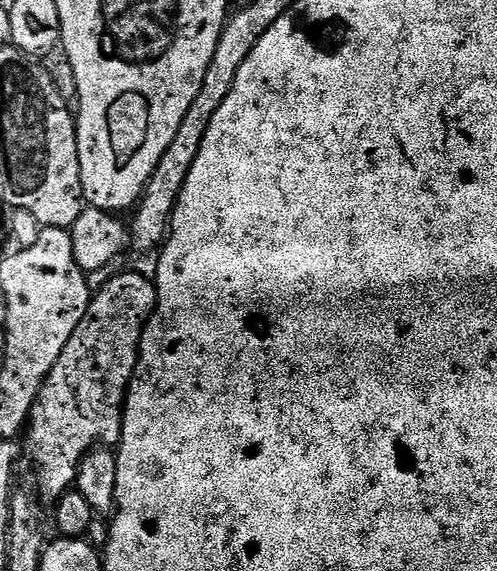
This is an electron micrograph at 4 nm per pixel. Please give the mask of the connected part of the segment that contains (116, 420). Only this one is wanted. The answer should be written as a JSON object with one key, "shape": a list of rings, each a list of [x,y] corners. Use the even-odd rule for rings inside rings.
{"shape":[[[120,274],[117,278],[110,279],[97,294],[95,291],[91,295],[88,307],[86,308],[86,316],[82,316],[78,328],[74,328],[74,336],[70,336],[66,348],[62,348],[62,356],[58,356],[54,368],[50,368],[50,372],[38,392],[36,403],[32,405],[32,415],[28,417],[26,427],[26,438],[28,434],[28,458],[32,461],[33,468],[36,469],[37,488],[35,487],[35,489],[45,503],[47,503],[46,501],[48,501],[48,504],[55,503],[57,498],[60,498],[64,494],[67,494],[69,490],[73,489],[76,481],[76,473],[78,472],[78,464],[91,450],[119,447],[120,437],[122,436],[122,424],[124,423],[124,399],[128,396],[128,385],[131,384],[132,373],[136,370],[136,359],[140,357],[140,338],[143,336],[144,327],[148,325],[148,320],[152,317],[152,312],[155,309],[156,287],[153,279],[151,277],[143,278],[140,274]]]}

